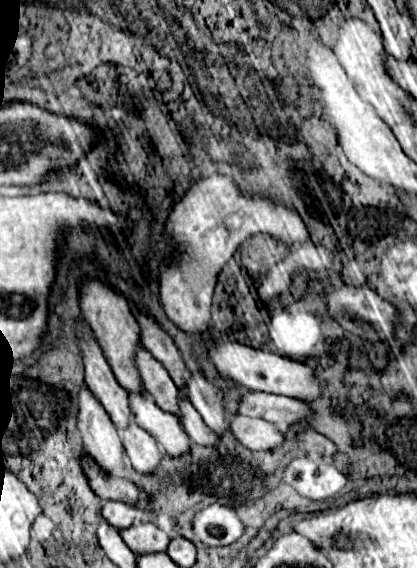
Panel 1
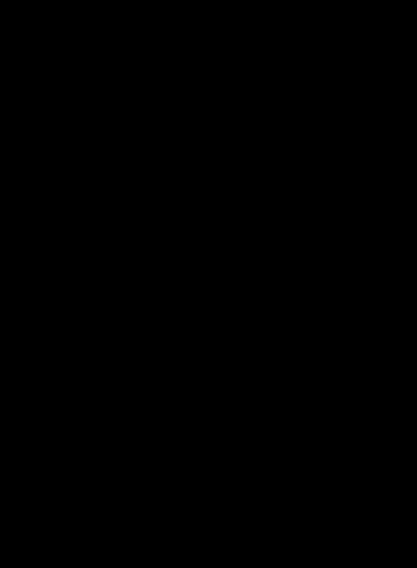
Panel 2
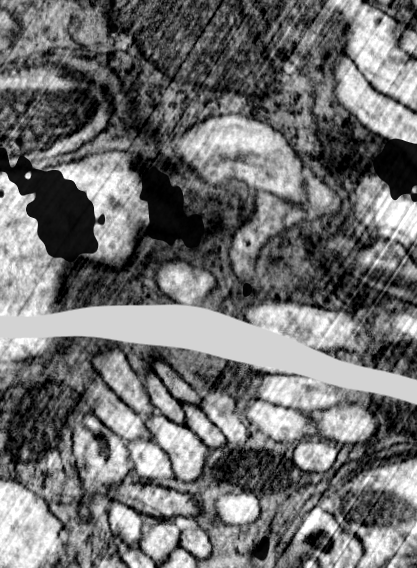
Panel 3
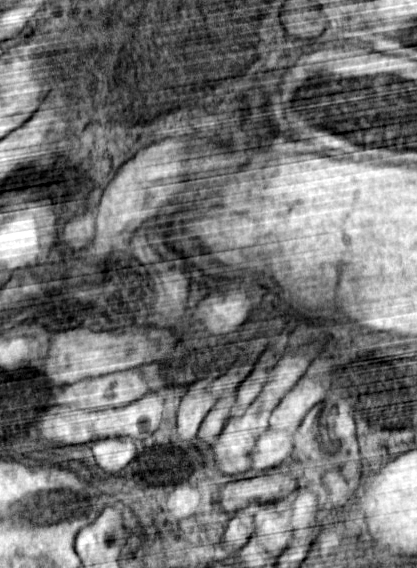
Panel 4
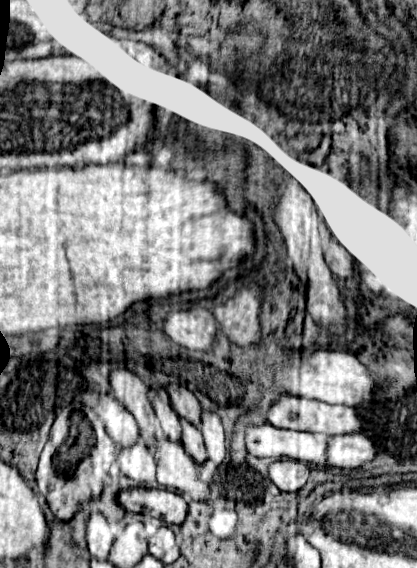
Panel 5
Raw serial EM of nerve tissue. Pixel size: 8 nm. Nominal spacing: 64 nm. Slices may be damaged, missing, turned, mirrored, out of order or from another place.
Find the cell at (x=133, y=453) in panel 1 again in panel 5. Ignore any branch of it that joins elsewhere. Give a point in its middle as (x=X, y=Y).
(x=137, y=463)

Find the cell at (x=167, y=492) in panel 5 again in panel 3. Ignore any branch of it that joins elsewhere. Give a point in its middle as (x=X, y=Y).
(x=150, y=500)

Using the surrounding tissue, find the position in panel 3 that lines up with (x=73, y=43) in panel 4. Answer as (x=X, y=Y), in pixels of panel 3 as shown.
(x=323, y=13)

